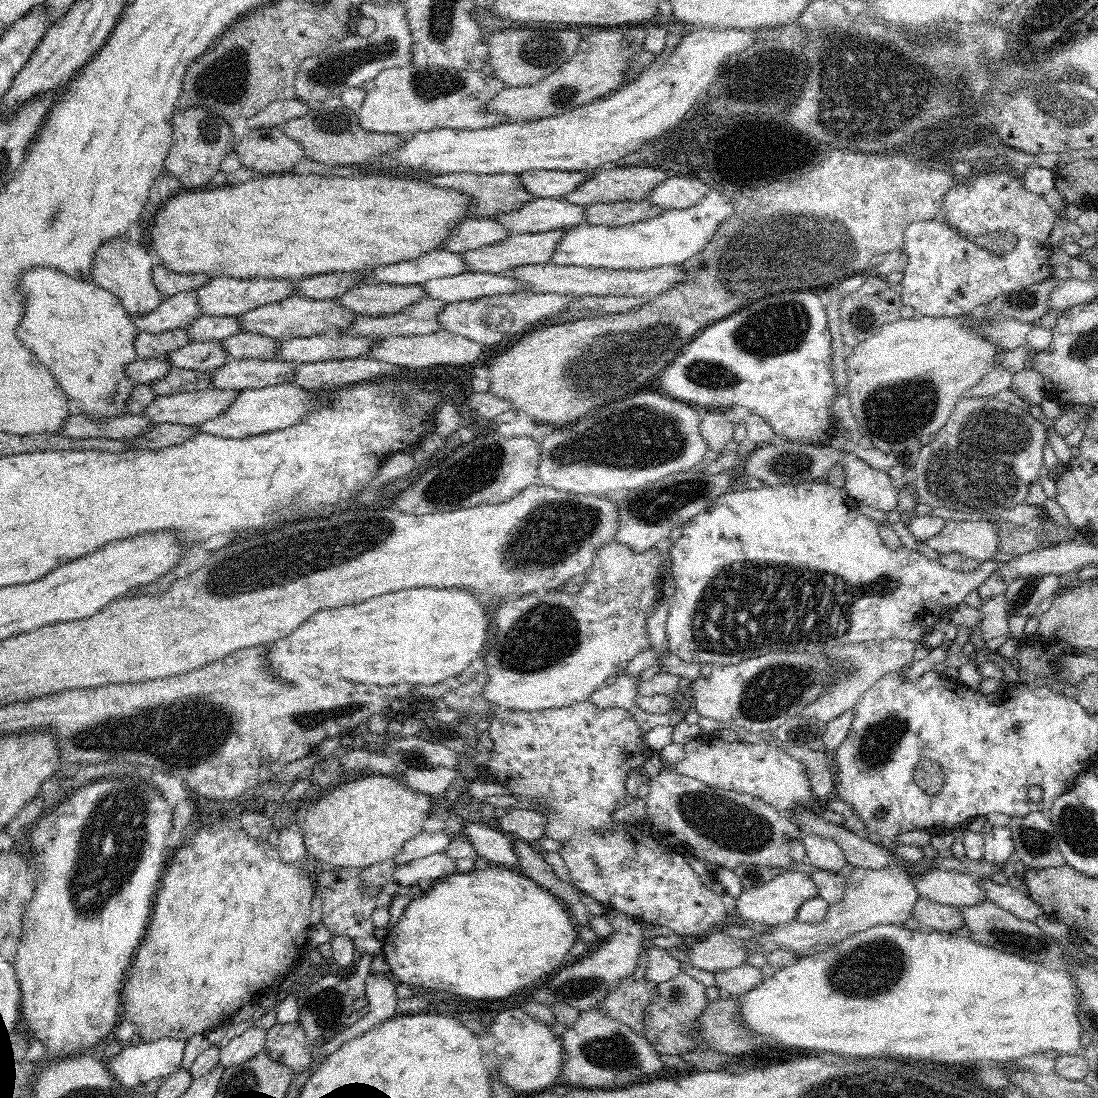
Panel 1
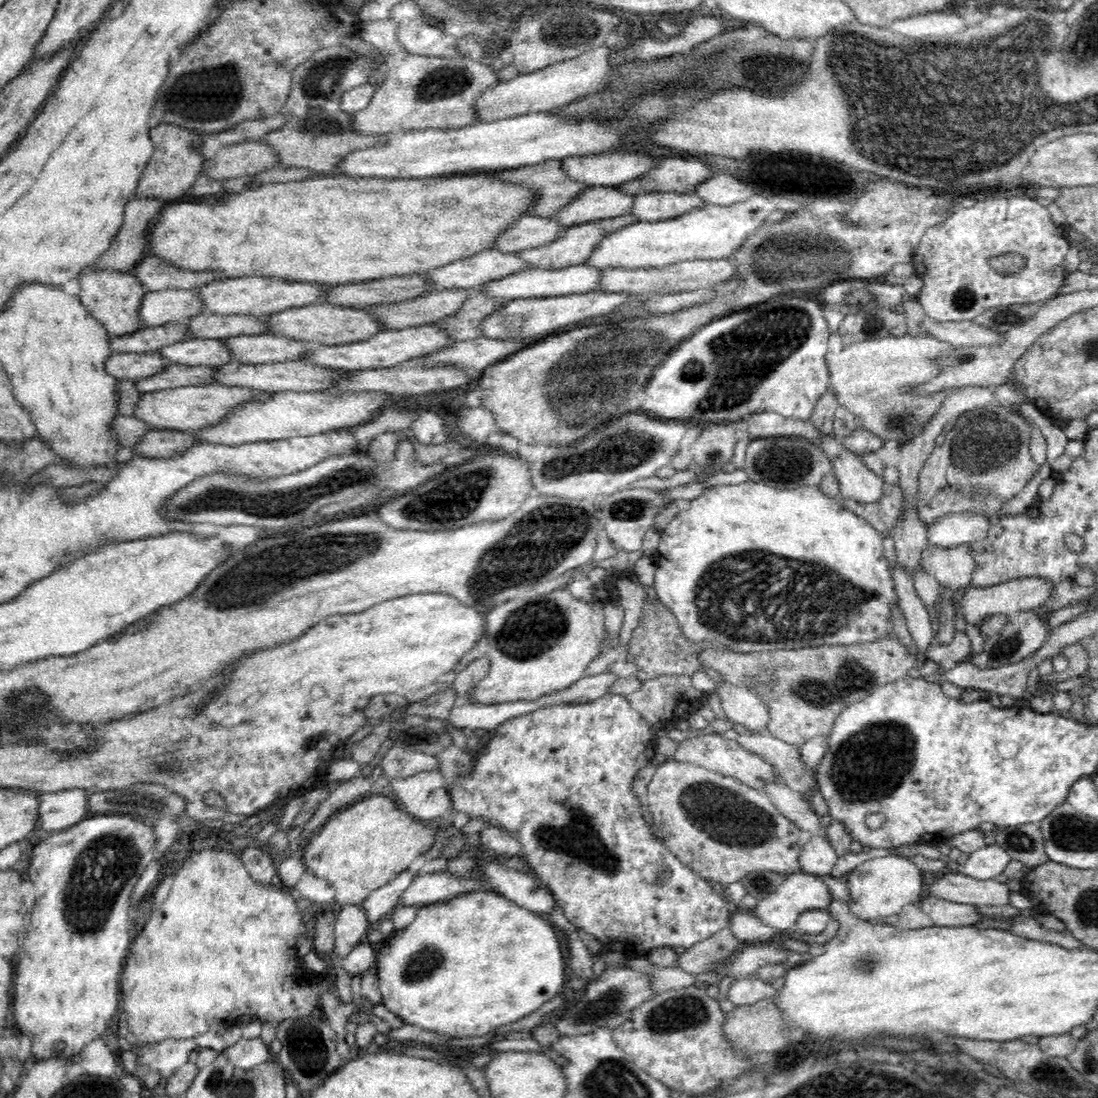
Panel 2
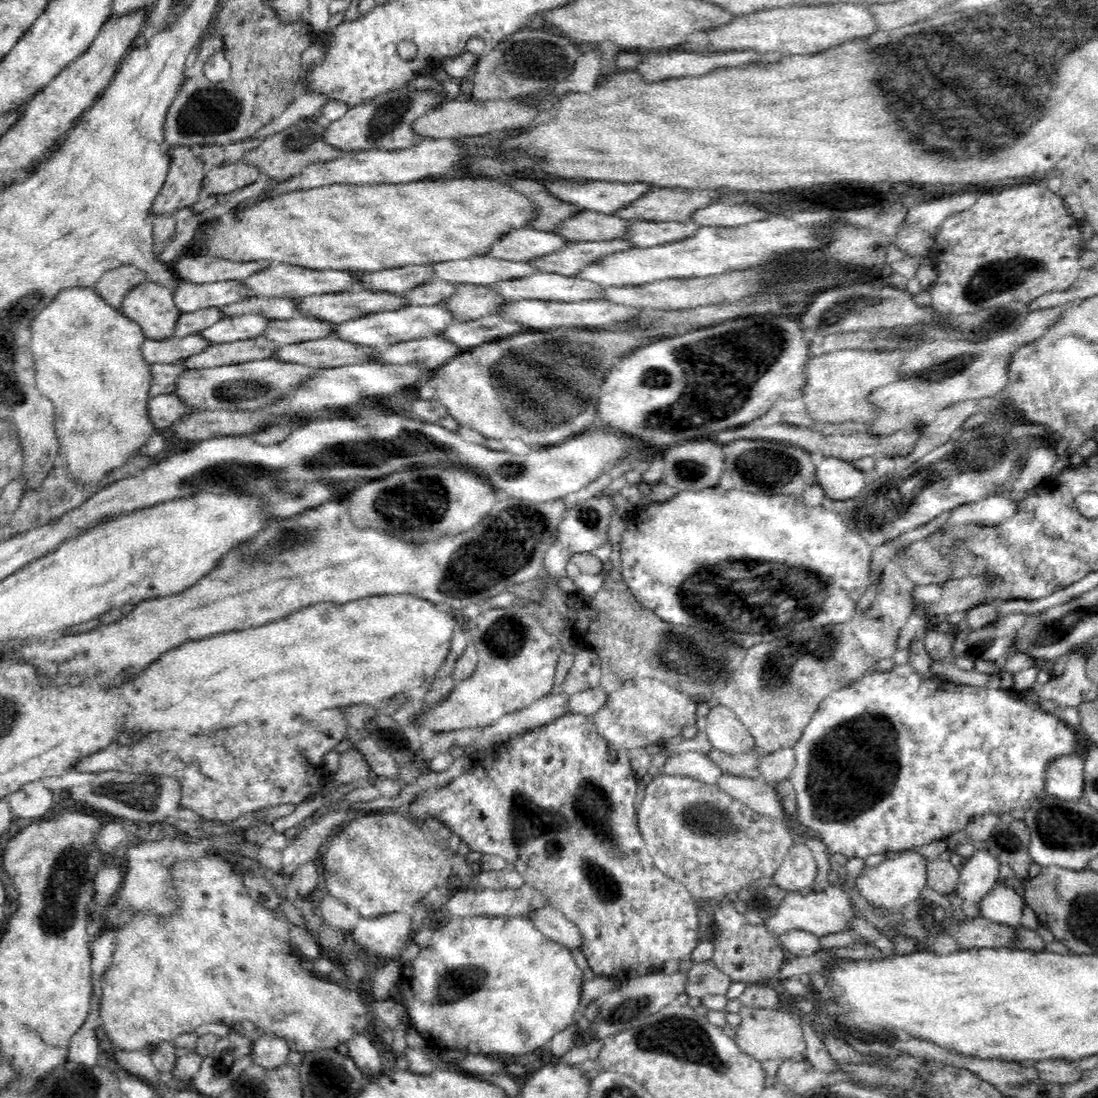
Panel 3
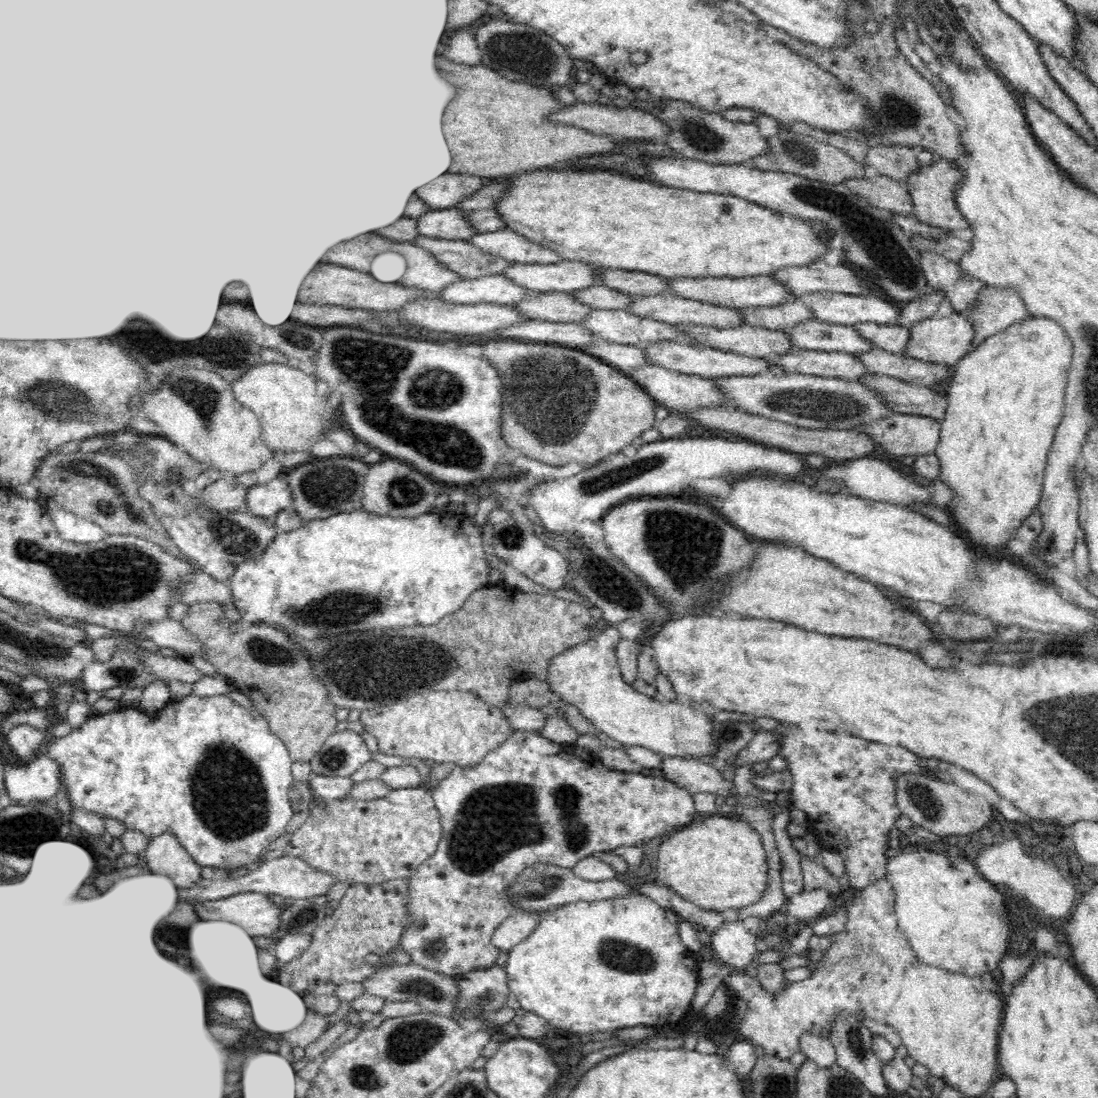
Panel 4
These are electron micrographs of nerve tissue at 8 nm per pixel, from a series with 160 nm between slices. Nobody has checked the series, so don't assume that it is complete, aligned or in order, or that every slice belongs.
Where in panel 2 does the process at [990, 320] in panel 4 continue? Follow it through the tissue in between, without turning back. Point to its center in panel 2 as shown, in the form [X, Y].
[132, 244]

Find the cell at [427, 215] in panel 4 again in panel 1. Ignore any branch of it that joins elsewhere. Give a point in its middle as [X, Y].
[549, 214]

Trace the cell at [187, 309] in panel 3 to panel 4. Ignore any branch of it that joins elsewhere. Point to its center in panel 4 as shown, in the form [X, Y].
[833, 308]

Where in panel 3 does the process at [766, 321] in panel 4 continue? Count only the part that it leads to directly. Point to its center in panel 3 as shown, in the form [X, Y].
[271, 308]

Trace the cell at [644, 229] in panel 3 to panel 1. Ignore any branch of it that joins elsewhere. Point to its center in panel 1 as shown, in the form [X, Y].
[609, 215]

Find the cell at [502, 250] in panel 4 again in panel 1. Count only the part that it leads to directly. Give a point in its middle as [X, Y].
[474, 233]

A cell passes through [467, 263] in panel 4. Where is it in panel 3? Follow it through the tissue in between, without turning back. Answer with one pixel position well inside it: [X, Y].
[577, 255]

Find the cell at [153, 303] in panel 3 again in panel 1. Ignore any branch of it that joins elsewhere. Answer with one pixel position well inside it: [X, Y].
[129, 272]

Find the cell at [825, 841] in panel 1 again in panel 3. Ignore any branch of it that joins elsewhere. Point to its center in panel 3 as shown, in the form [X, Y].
[799, 870]

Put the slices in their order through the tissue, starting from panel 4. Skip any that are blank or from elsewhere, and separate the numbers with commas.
4, 3, 2, 1

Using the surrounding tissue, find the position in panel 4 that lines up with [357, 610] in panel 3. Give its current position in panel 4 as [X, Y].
[734, 625]

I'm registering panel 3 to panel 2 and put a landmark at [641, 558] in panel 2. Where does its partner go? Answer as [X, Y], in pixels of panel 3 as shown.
[620, 558]

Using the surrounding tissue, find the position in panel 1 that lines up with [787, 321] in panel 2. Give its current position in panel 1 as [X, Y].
[775, 324]

